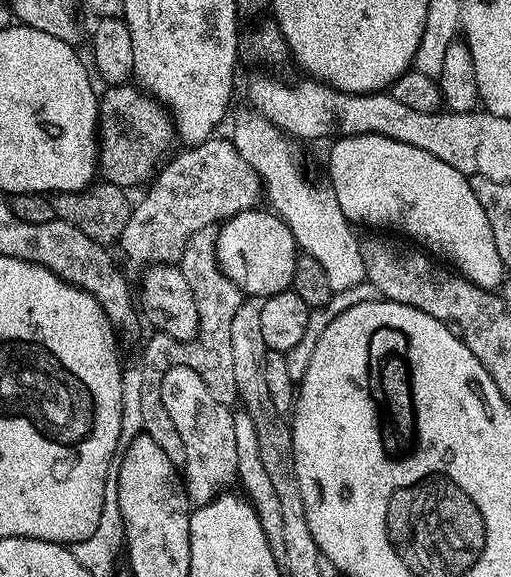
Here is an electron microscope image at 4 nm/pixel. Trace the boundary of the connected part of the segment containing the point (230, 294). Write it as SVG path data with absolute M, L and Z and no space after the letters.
M216 225L199 228L199 232L195 232L195 236L191 236L191 240L187 240L179 263L187 284L191 284L191 296L195 296L195 308L199 308L197 337L192 342L182 342L175 345L173 339L168 338L166 334L154 333L152 335L153 338L146 340L145 351L141 354L142 360L145 361L145 366L142 365L140 367L141 416L139 426L144 433L151 436L151 440L155 440L155 444L159 444L159 448L163 448L163 452L167 452L167 460L171 460L171 464L178 468L184 467L187 460L187 452L183 452L183 436L179 436L175 423L171 421L171 416L161 399L161 381L165 373L175 365L175 362L178 366L195 368L195 372L199 372L199 376L203 376L203 384L207 384L207 388L211 392L211 396L215 396L215 400L226 404L233 404L233 402L236 403L238 401L237 389L235 388L235 367L231 361L231 319L235 317L235 312L241 307L243 295L241 289L235 284L231 284L231 280L227 280L227 276L219 268L217 232L218 227Z

